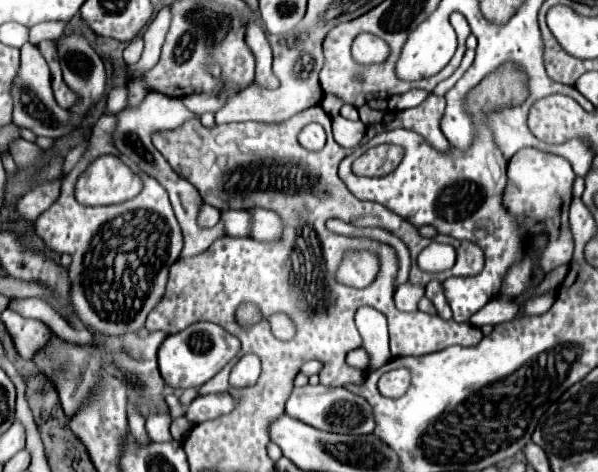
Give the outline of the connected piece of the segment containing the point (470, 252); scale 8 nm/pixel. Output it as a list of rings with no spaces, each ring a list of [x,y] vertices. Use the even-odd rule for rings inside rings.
[[[437,234],[437,242],[443,242],[443,244],[451,244],[457,252],[457,262],[453,268],[445,270],[445,272],[439,272],[435,278],[437,280],[445,280],[449,276],[471,276],[471,274],[477,274],[481,272],[483,268],[483,252],[479,246],[475,246],[473,242],[467,242],[467,240],[454,240],[450,236]]]

